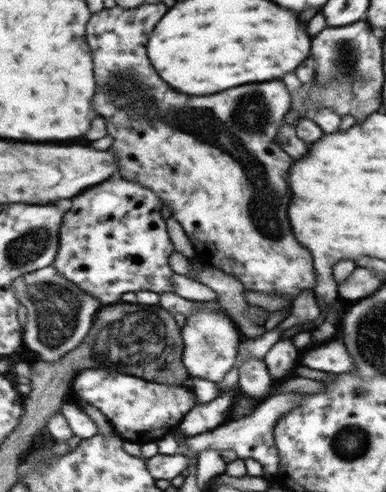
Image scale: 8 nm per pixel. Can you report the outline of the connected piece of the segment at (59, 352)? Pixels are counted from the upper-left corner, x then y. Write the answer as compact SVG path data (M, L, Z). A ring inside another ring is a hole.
M52 265L37 269L27 276L18 278L16 284L19 303L27 308L27 322L23 326L25 347L39 353L39 359L47 364L59 362L65 355L74 351L89 333L96 311L101 308L95 295L87 295L73 281L63 279L61 273Z

